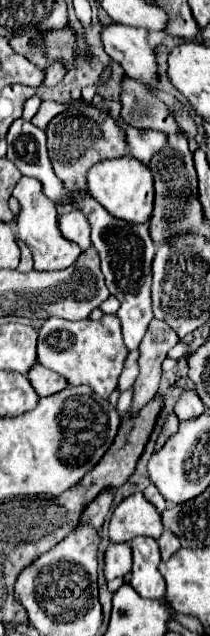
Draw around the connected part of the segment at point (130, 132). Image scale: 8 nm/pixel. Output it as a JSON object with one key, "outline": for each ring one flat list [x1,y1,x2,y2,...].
{"outline":[[121,122,121,130,125,132,125,142,127,142,129,154,143,164,147,164,151,160,151,156,155,152,159,152,159,148,163,148,163,144,165,144,163,132,153,132,153,130,141,132,125,122]]}

